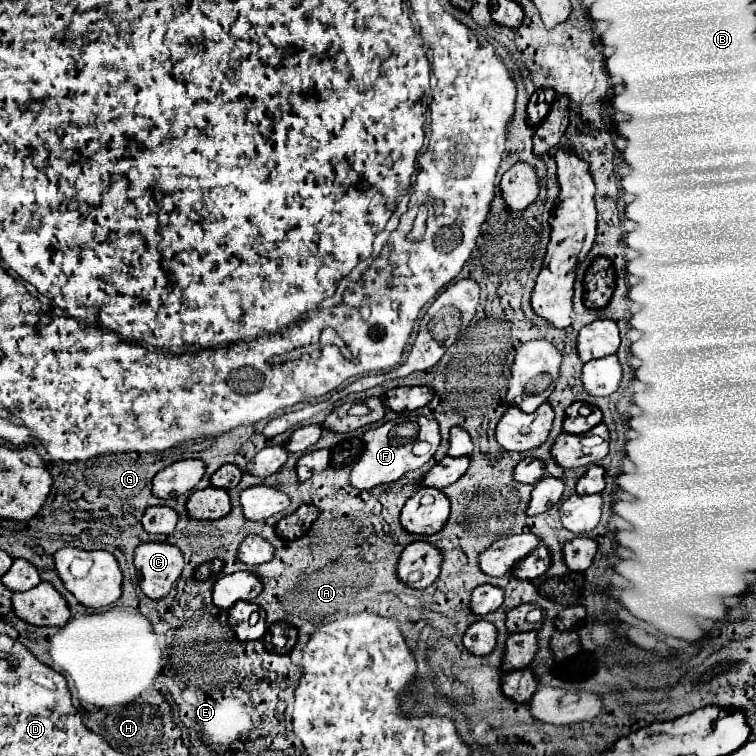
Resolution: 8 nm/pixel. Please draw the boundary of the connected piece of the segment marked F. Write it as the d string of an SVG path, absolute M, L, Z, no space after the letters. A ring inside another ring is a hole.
M400 414L396 420L388 420L384 424L380 424L378 428L370 428L364 432L364 450L360 460L354 464L352 468L352 476L350 476L350 484L354 488L374 488L376 484L386 484L386 482L394 482L400 476L404 476L410 470L418 470L422 468L438 450L440 446L440 428L438 428L438 420L422 416L422 414ZM416 440L424 440L430 444L430 452L426 456L416 456L414 454L414 442Z

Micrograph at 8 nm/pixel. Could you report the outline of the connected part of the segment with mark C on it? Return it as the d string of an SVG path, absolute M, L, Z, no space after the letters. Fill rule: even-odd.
M142 542L136 548L134 564L142 592L150 598L162 598L180 576L184 556L180 548L170 542Z

